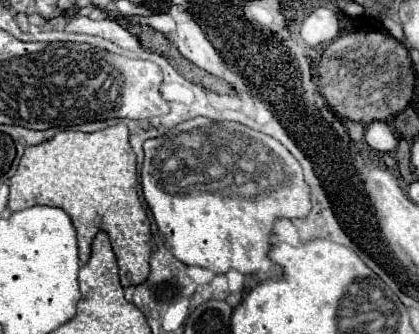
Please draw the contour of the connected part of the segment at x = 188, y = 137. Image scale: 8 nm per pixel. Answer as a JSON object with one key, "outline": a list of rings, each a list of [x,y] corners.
{"outline":[[[195,117],[179,123],[165,135],[147,139],[143,143],[143,197],[155,217],[167,249],[181,263],[199,265],[211,269],[213,273],[235,269],[243,275],[263,271],[267,277],[273,277],[281,275],[281,269],[267,257],[271,227],[274,225],[275,228],[275,243],[287,243],[291,247],[307,243],[301,241],[293,221],[297,217],[307,217],[307,213],[311,211],[309,187],[303,181],[299,161],[277,143],[279,141],[275,141],[273,137],[253,131],[241,123],[213,123],[207,117]]]}

